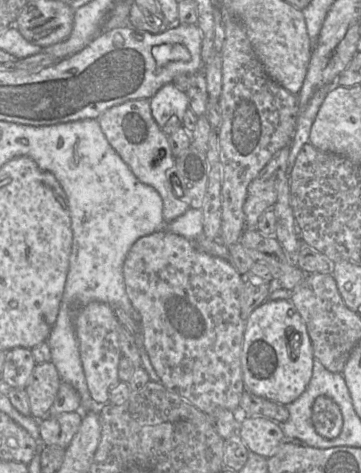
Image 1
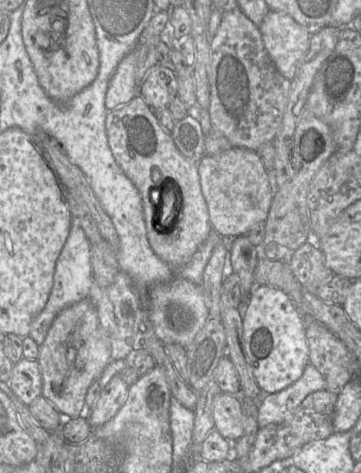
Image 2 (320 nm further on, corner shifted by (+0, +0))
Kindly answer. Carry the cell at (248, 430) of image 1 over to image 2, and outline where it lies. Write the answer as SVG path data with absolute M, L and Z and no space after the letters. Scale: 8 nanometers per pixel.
M219 392L213 398L214 428L233 443L243 434L243 404L240 395Z

